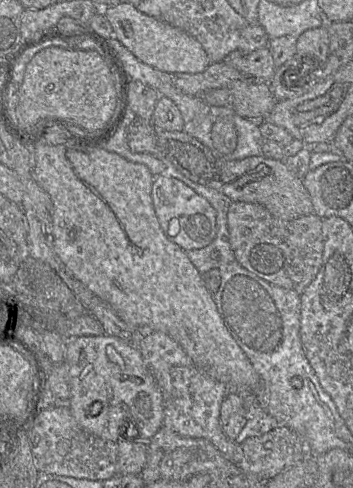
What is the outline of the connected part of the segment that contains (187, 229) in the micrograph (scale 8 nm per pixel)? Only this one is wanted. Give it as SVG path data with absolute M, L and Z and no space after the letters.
M155 176L152 185L154 209L165 236L182 250L208 246L216 237L216 211L212 205L182 181L166 176Z

